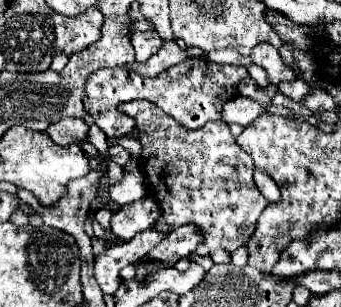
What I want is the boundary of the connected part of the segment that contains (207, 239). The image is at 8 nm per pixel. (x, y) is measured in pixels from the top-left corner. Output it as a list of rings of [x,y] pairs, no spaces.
[[[147,99],[119,103],[119,111],[129,115],[135,121],[133,137],[143,147],[137,161],[147,177],[149,195],[161,209],[161,217],[155,223],[155,231],[167,233],[179,225],[193,223],[193,225],[199,225],[199,231],[203,233],[203,241],[199,243],[197,255],[209,255],[213,249],[225,249],[225,251],[239,249],[247,241],[247,237],[255,231],[255,223],[269,203],[259,193],[259,189],[253,181],[251,157],[243,149],[239,149],[227,123],[209,121],[201,129],[191,131],[191,129],[185,129],[183,125],[179,125],[173,117],[163,113],[155,103],[151,103]]]

